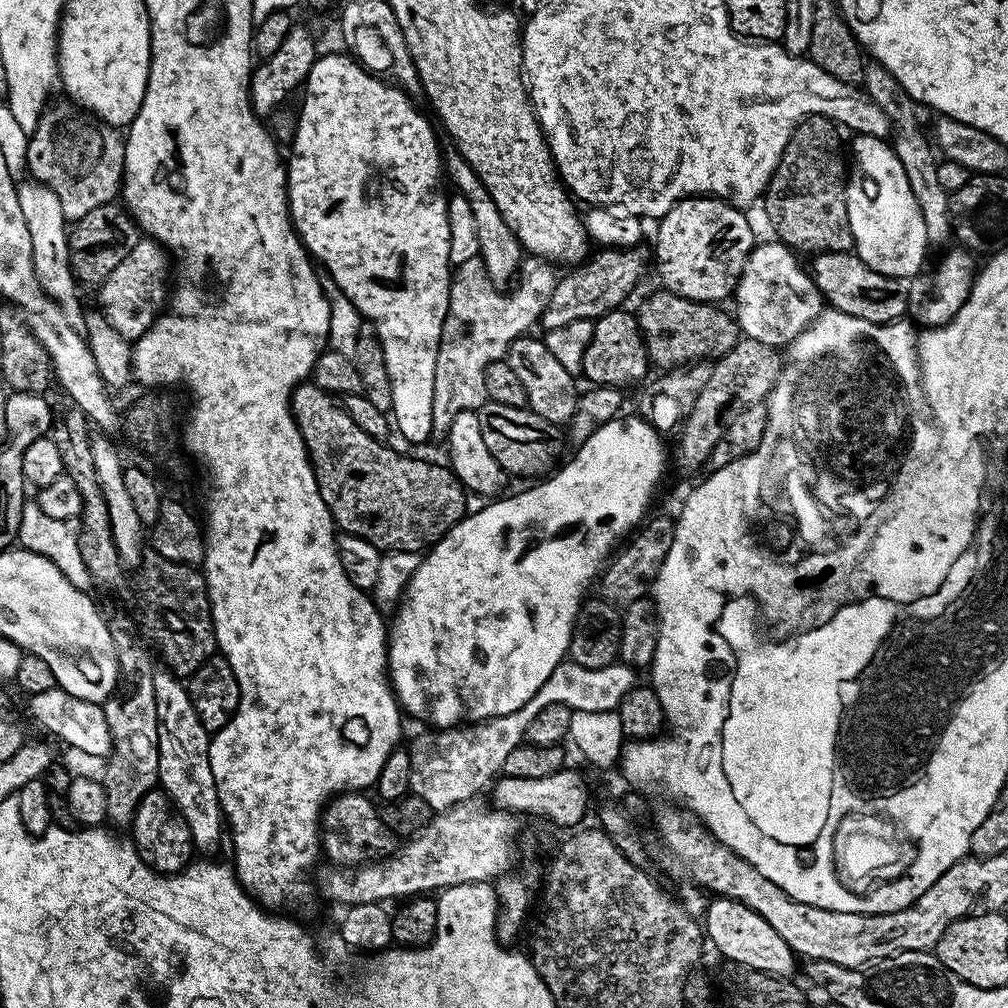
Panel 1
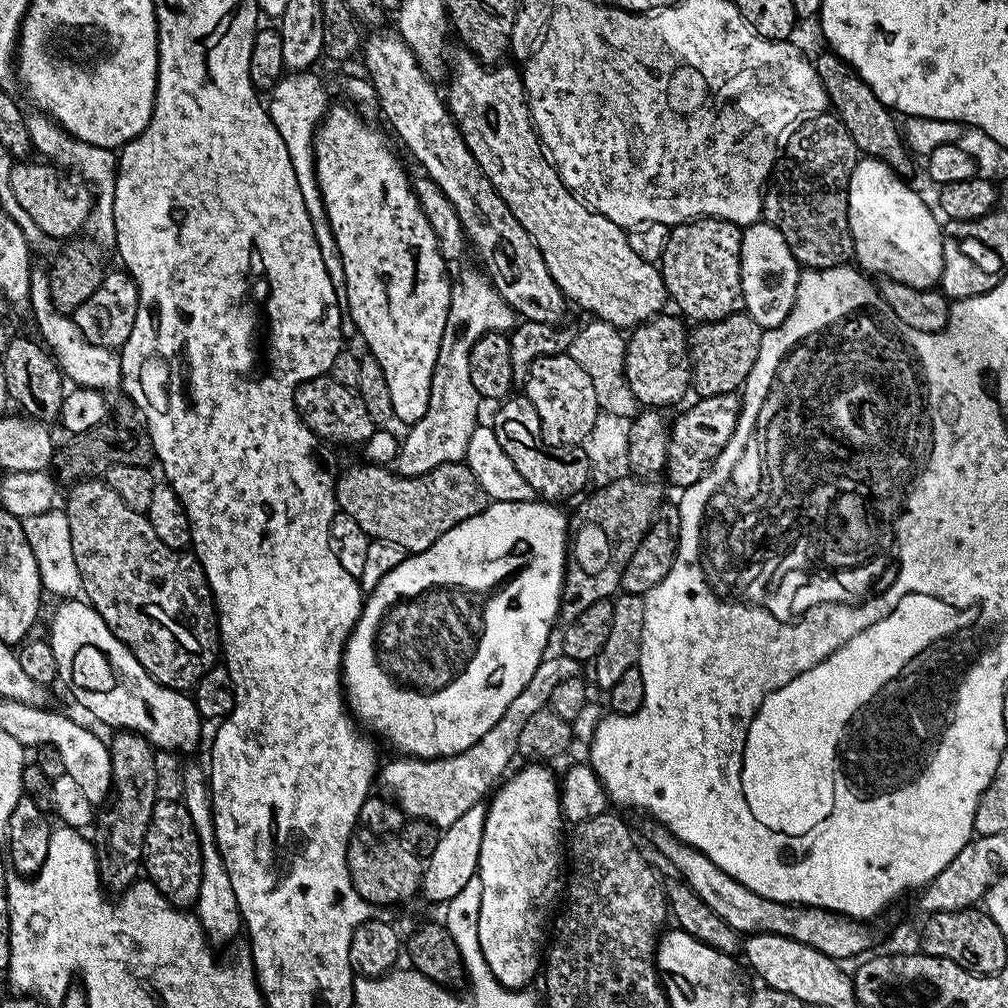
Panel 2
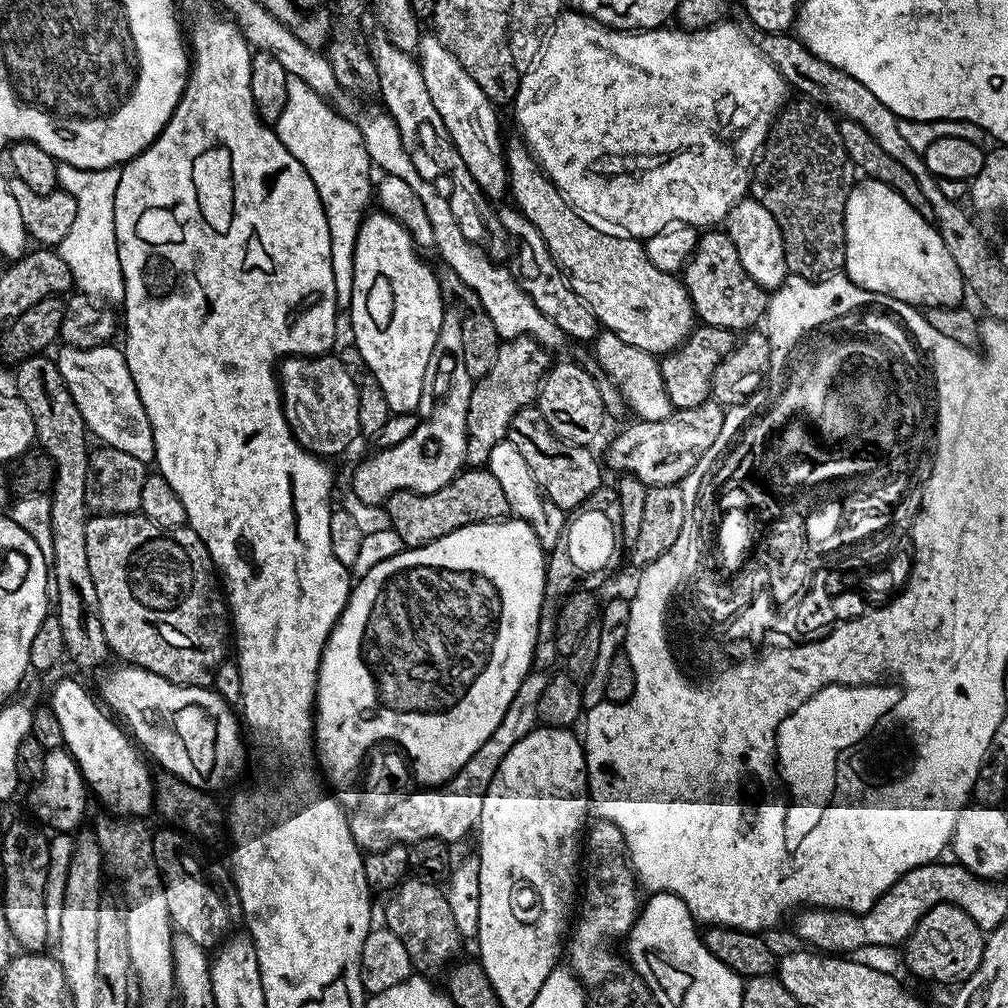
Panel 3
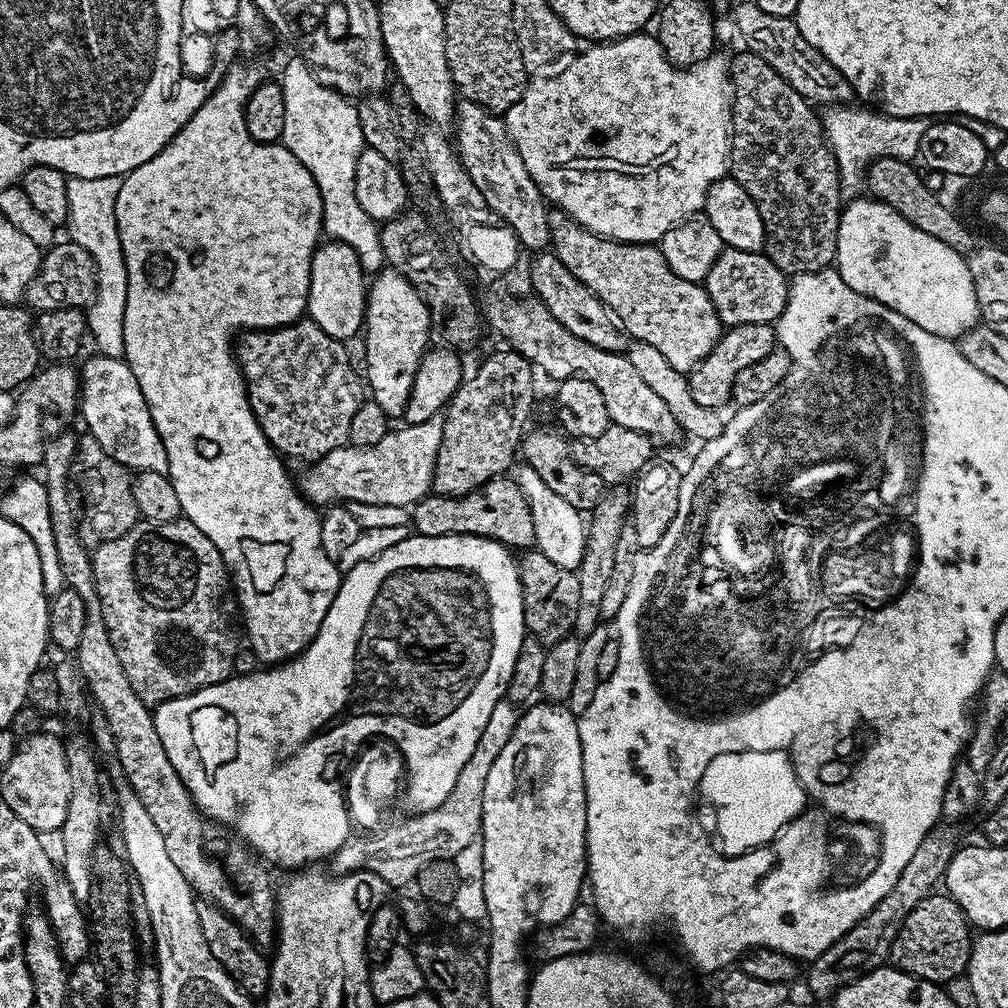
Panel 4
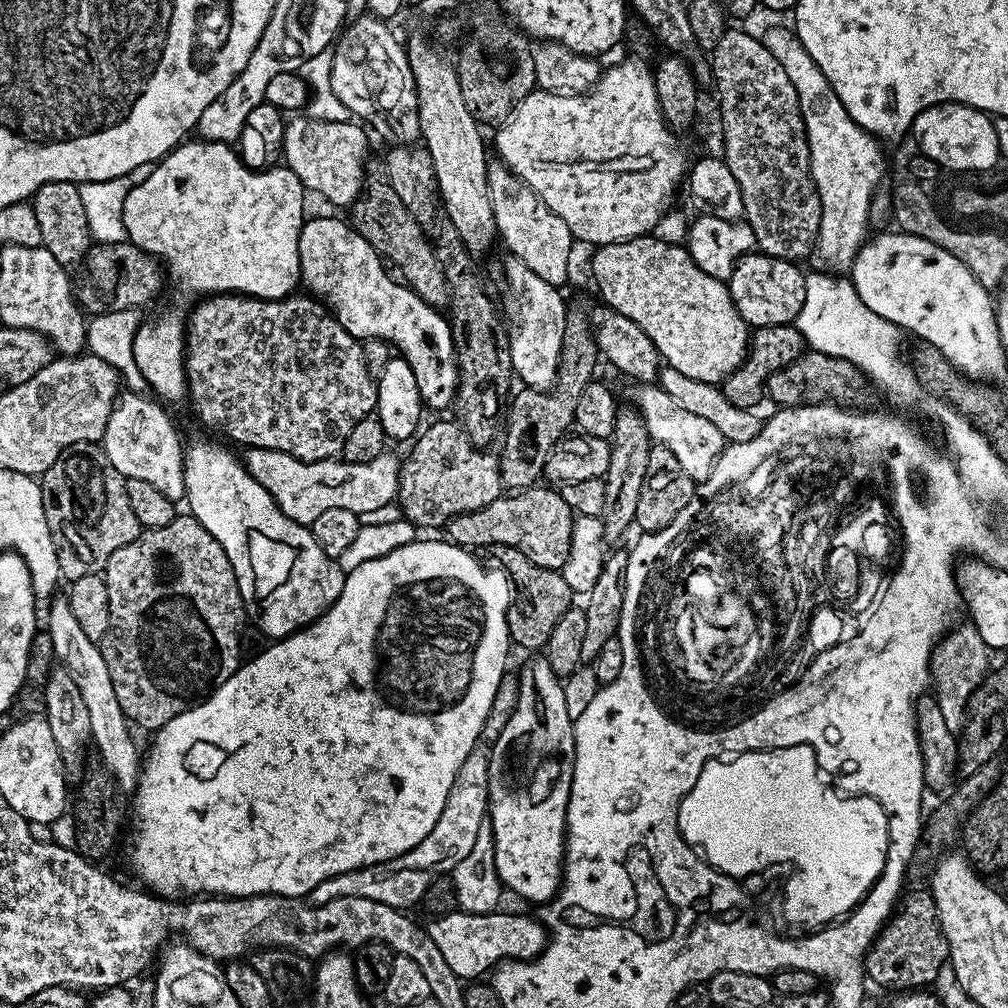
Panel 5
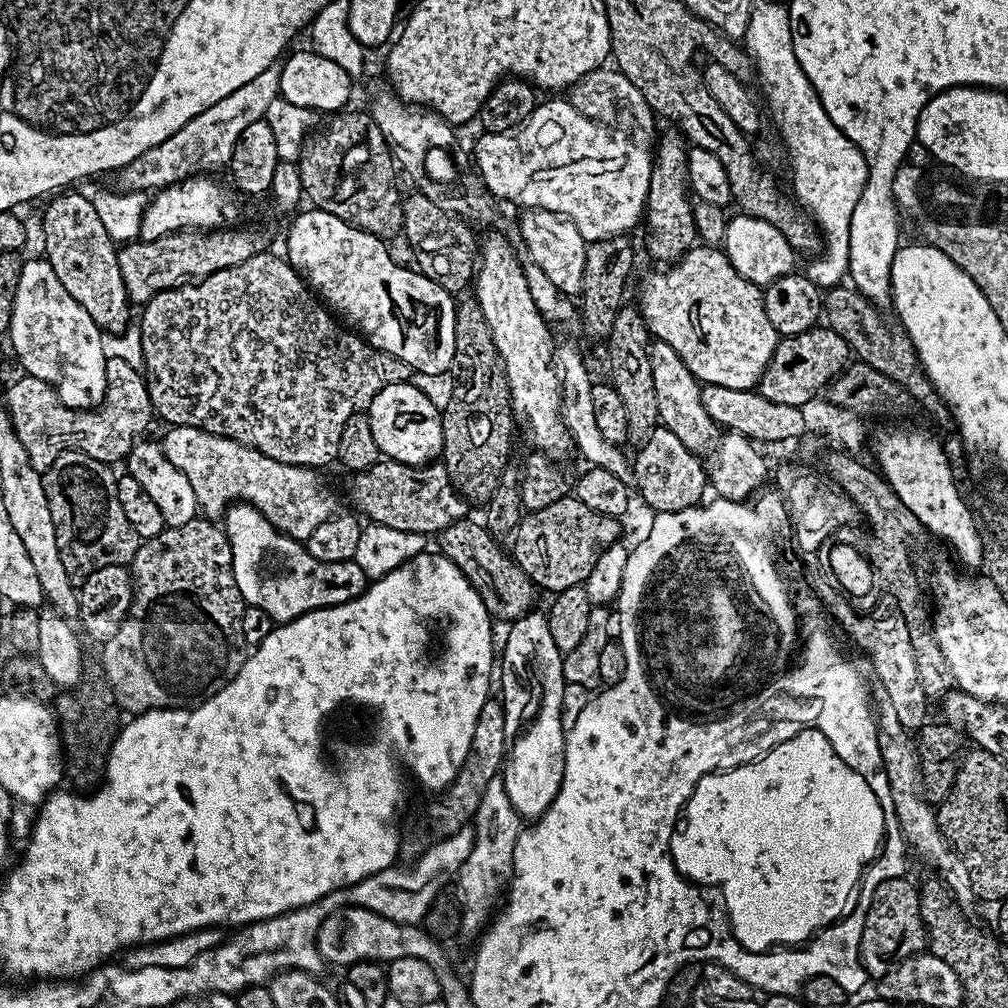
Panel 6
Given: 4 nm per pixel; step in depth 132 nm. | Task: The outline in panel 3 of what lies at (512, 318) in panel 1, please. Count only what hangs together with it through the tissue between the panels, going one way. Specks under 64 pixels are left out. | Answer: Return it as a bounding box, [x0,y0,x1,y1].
[352,310,474,505]

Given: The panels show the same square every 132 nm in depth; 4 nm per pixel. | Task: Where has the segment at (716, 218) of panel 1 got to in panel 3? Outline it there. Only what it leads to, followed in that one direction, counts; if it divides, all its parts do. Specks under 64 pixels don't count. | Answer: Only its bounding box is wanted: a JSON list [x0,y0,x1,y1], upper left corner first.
[682,230,769,334]

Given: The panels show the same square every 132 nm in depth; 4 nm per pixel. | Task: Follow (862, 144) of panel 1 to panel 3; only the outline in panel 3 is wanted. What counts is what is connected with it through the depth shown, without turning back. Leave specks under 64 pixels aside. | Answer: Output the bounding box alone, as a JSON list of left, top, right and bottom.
[842,179,966,310]

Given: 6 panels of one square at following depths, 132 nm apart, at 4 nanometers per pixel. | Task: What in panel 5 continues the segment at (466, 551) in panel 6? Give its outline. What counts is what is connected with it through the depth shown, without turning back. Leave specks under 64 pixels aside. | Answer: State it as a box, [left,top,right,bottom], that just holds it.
[506,558,574,644]

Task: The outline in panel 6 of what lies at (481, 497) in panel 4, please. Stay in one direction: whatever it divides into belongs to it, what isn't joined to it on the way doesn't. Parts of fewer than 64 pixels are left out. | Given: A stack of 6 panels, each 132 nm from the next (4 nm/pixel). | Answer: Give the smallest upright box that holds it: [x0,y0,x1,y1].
[510,494,621,594]

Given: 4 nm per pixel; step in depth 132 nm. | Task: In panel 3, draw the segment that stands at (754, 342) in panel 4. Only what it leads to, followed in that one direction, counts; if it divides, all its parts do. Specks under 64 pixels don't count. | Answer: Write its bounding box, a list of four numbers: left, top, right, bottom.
[660,324,737,409]

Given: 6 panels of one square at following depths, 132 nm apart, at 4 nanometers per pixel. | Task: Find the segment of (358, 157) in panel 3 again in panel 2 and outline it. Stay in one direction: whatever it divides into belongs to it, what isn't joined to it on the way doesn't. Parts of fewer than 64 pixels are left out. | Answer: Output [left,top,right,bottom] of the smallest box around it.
[266,71,346,296]

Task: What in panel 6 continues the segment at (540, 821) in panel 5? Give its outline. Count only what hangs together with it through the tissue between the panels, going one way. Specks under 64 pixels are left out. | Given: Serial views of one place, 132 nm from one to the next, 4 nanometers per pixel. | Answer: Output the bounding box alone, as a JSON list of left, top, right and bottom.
[498,610,564,818]

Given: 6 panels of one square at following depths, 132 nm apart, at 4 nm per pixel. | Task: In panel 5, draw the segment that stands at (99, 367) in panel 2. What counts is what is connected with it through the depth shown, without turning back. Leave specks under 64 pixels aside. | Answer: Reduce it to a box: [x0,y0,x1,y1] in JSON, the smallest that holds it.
[102,394,186,502]

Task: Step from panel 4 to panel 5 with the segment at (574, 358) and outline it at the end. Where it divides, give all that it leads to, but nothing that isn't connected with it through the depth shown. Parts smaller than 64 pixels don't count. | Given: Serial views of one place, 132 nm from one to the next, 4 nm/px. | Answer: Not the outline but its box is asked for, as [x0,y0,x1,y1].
[631,384,726,482]

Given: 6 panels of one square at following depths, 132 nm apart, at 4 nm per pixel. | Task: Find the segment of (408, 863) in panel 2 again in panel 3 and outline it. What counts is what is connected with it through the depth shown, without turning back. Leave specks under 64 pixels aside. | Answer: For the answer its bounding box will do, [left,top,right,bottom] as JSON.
[383,878,462,974]

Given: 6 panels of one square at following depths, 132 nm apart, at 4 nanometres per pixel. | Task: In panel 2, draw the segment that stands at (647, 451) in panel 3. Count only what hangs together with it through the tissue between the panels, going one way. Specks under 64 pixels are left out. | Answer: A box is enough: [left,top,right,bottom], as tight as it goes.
[666,392,741,489]

